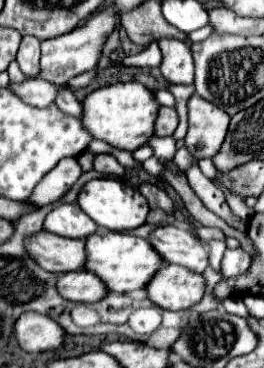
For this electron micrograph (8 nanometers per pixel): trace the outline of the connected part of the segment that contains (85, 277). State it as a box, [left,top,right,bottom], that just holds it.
[56,271,108,303]

